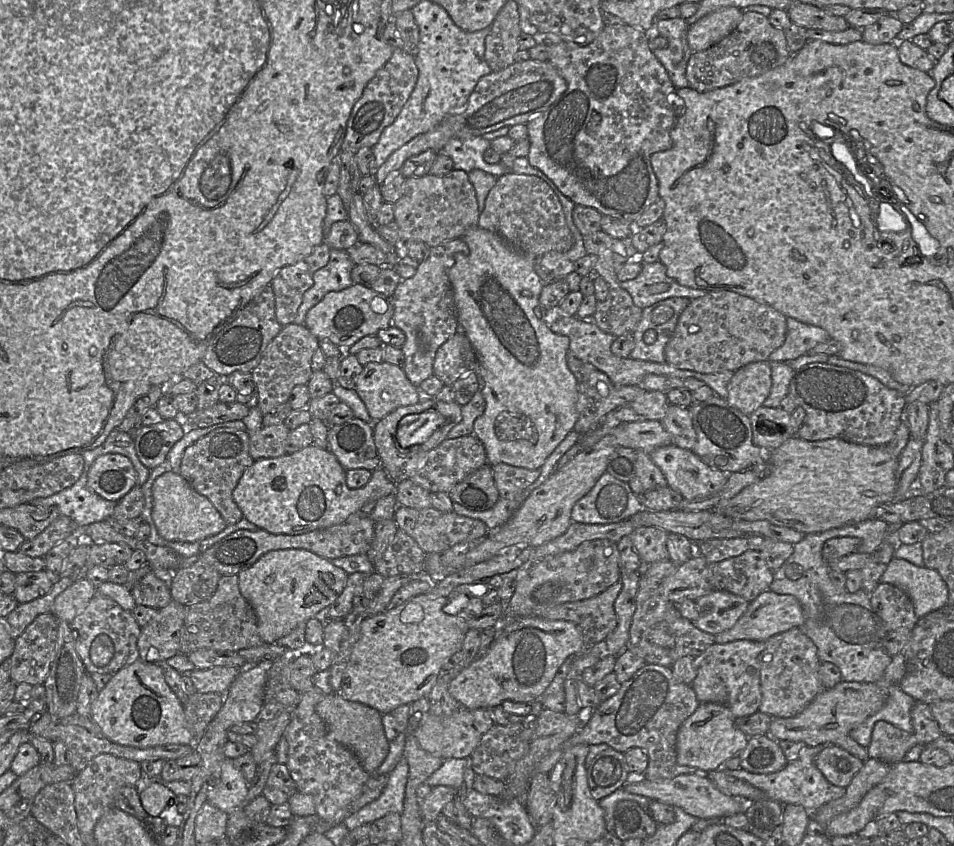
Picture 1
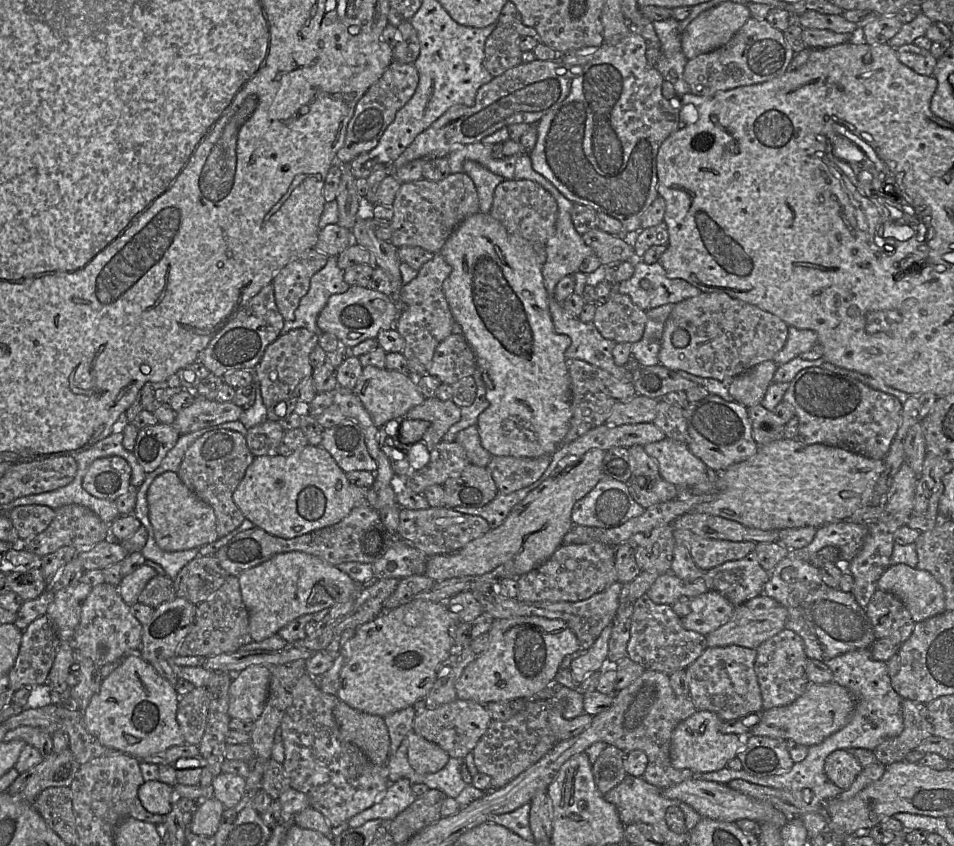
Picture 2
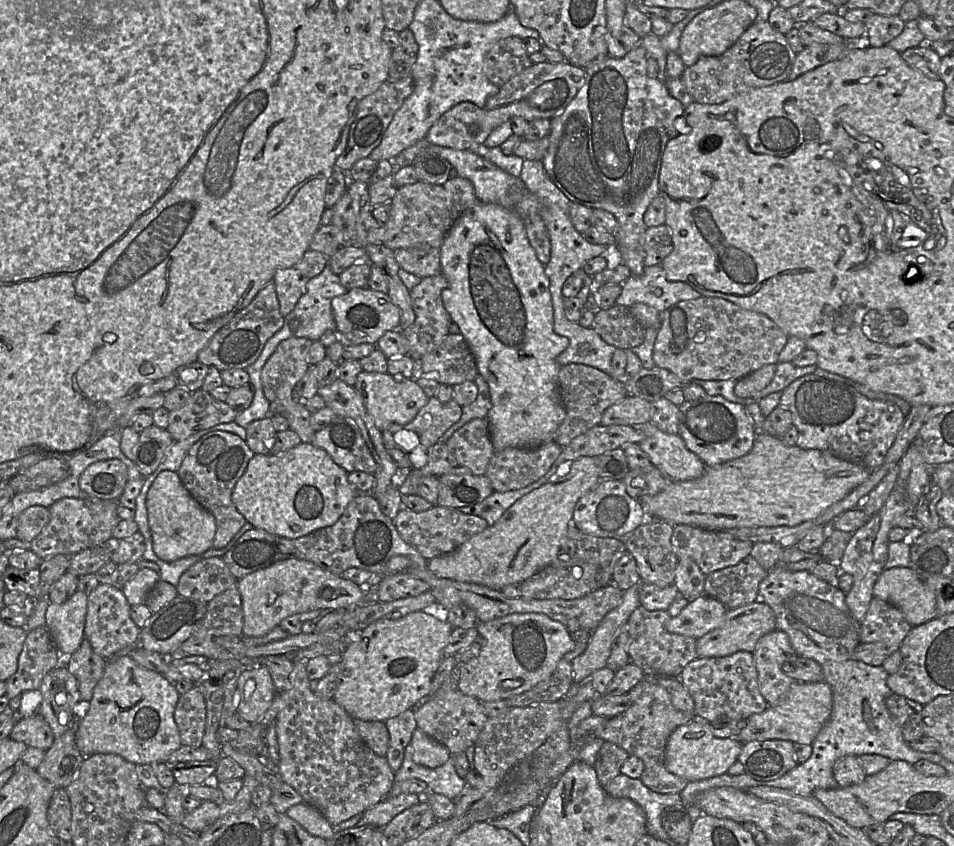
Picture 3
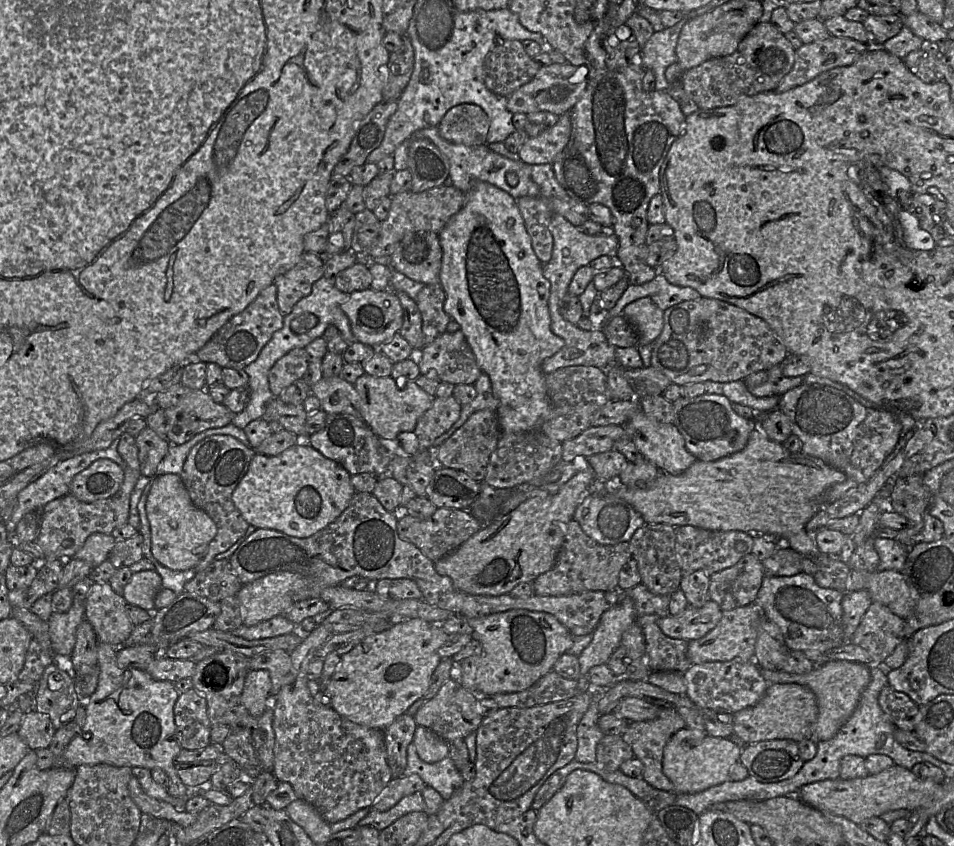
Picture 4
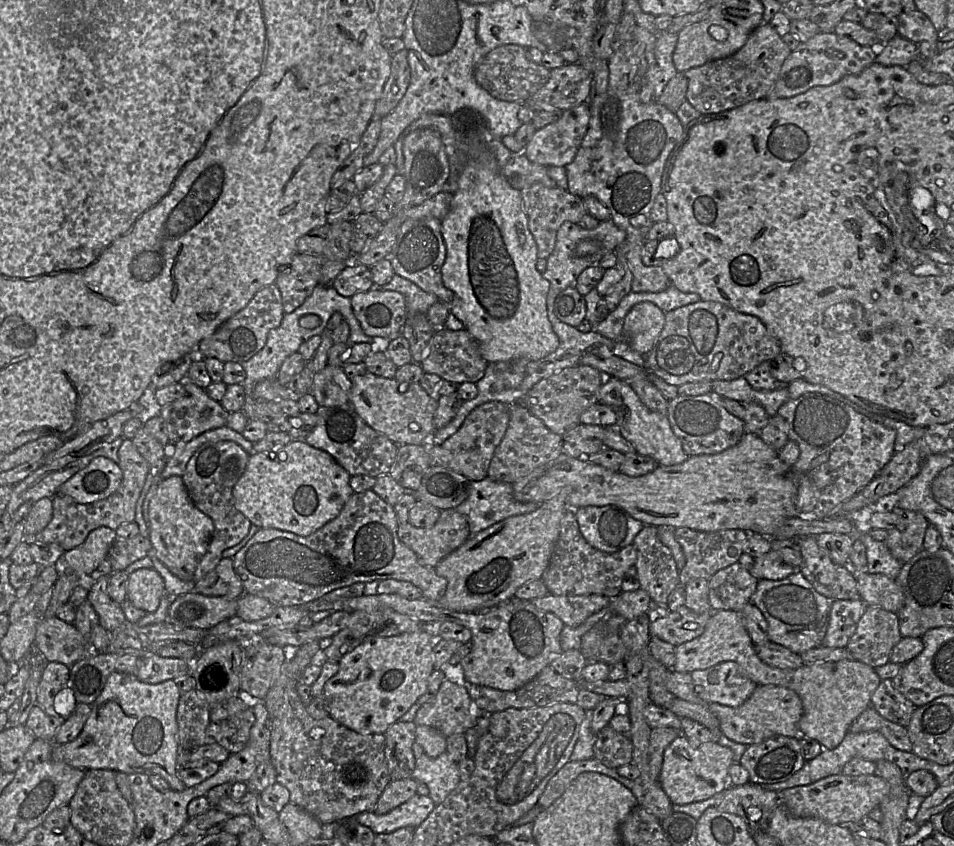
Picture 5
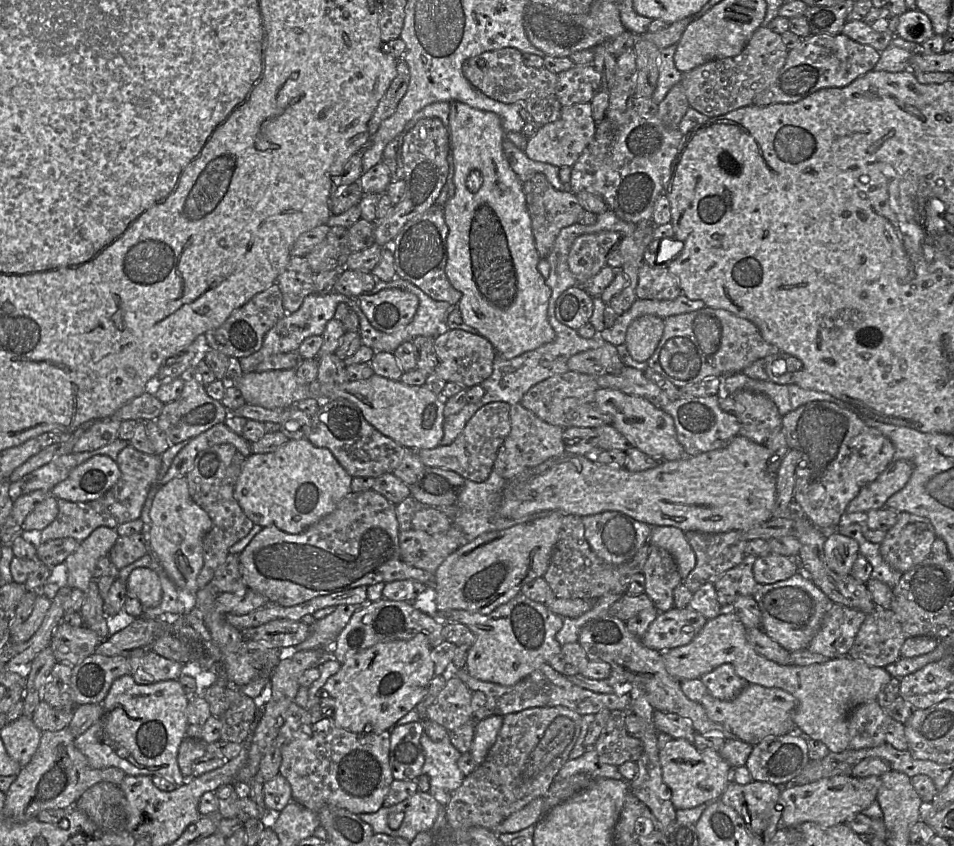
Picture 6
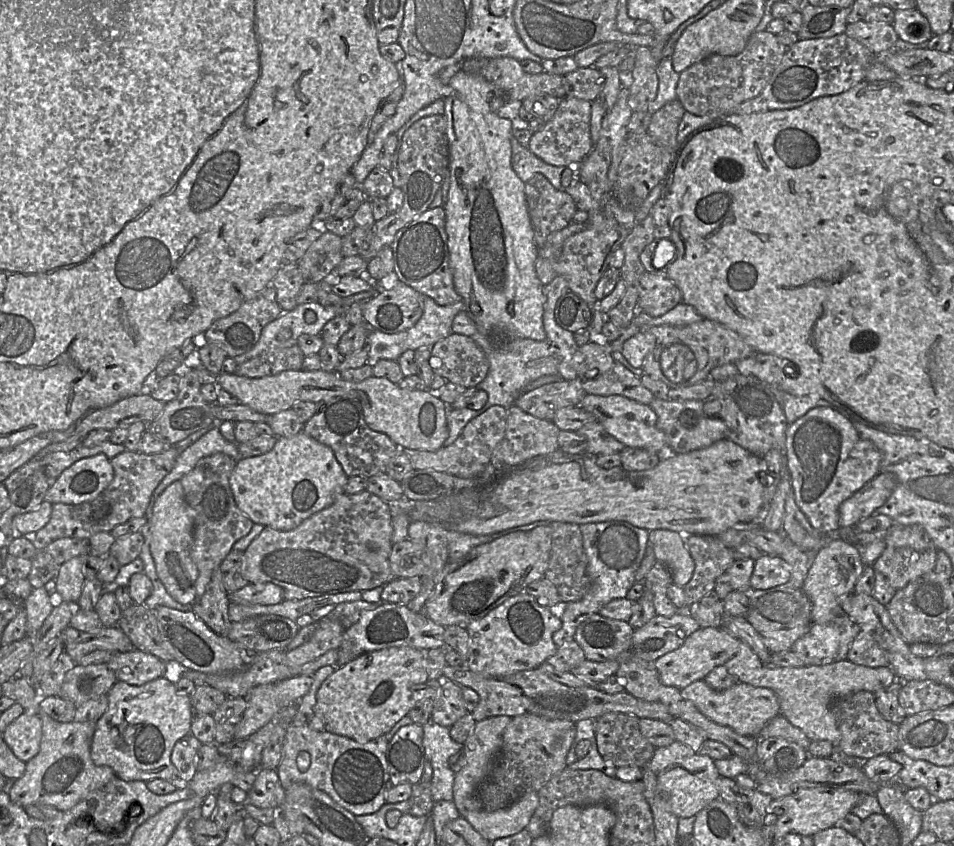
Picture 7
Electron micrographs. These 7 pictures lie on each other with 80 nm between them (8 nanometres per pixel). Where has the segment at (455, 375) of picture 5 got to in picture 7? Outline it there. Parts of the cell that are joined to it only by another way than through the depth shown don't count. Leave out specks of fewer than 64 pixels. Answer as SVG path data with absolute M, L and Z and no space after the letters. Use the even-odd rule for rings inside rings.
M453 332L436 342L431 356L441 359L441 366L433 370L435 374L465 388L478 387L489 372L489 360L483 350L462 334Z

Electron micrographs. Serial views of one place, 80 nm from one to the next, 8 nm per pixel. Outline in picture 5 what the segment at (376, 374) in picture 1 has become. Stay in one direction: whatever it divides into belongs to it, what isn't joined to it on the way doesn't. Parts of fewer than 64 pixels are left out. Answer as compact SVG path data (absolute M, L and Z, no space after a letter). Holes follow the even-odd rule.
M370 372L349 380L352 382L349 401L357 414L373 430L383 434L396 445L433 445L433 417L438 403L419 383L409 383L407 390L400 392L400 382L395 378L383 378Z

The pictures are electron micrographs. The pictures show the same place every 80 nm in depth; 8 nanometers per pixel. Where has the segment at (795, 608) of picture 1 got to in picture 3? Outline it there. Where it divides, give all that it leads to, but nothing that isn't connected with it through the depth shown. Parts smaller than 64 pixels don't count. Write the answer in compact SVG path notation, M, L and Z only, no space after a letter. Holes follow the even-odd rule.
M758 599L733 609L728 609L723 624L696 641L696 653L698 657L724 657L738 651L754 653L760 638L776 629L776 618L772 608Z

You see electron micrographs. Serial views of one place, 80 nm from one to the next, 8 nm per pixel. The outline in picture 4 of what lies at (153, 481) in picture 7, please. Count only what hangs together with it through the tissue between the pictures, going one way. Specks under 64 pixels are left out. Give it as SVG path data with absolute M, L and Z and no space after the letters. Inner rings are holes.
M124 432L120 436L117 450L124 459L126 466L122 485L113 496L86 503L68 494L49 502L42 510L34 511L41 512L40 532L35 541L43 550L45 558L72 559L91 534L96 532L111 534L115 528L128 523L130 497L139 477L142 475L135 437Z

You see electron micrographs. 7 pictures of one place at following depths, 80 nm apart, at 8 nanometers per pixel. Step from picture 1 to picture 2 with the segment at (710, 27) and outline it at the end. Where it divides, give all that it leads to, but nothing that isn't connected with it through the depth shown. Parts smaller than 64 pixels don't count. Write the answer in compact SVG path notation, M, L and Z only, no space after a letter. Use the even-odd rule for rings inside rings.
M731 1L702 12L681 34L684 55L690 60L725 45L750 17L747 5Z

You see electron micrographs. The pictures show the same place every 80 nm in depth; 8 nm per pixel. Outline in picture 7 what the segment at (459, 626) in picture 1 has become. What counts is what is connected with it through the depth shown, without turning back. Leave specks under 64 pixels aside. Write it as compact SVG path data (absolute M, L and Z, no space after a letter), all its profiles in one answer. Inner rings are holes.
M408 646L363 653L336 669L323 681L317 692L314 715L321 719L326 731L351 738L359 743L366 743L388 733L424 696L429 682L426 651Z

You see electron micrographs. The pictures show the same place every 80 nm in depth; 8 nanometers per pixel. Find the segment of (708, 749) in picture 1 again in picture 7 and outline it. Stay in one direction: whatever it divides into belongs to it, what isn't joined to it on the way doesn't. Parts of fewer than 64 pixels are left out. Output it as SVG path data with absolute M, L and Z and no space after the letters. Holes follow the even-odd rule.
M675 741L667 747L656 748L648 766L656 774L659 790L669 795L670 809L678 818L696 816L719 798L718 779L721 776L717 771L715 761L694 752L683 743Z

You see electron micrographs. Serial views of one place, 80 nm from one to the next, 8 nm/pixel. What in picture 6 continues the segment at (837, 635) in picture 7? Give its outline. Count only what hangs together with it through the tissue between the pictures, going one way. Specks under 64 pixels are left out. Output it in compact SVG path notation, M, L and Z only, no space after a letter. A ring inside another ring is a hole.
M832 603L807 649L828 660L847 656L866 616L862 611Z

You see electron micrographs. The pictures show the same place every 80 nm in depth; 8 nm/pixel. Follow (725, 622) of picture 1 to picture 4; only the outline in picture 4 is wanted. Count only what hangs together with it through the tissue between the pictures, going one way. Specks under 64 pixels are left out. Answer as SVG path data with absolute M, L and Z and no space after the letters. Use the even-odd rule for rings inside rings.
M708 600L701 607L688 606L679 614L663 614L658 620L661 631L671 638L696 640L712 630L722 618L720 606Z

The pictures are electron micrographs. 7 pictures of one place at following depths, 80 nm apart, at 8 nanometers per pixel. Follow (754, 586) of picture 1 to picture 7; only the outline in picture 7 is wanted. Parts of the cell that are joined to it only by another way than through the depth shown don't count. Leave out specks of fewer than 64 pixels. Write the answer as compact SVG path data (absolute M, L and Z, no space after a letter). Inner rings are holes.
M744 558L734 563L717 579L714 592L722 601L730 592L740 590L747 592L751 589L750 578L753 572L755 559Z

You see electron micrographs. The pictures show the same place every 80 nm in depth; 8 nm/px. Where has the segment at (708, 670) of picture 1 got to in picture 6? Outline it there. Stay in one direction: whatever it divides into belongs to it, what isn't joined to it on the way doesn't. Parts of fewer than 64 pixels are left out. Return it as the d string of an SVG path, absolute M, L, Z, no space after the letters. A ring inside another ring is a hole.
M722 664L711 672L701 676L711 696L728 701L734 699L749 684L739 677L731 664Z

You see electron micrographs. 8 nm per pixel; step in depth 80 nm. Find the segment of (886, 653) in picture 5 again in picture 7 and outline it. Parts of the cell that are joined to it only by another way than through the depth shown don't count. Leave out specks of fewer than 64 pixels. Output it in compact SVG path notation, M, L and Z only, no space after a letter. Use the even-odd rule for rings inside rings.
M861 629L852 641L847 660L865 667L882 667L888 664L885 651L878 645L872 634Z

